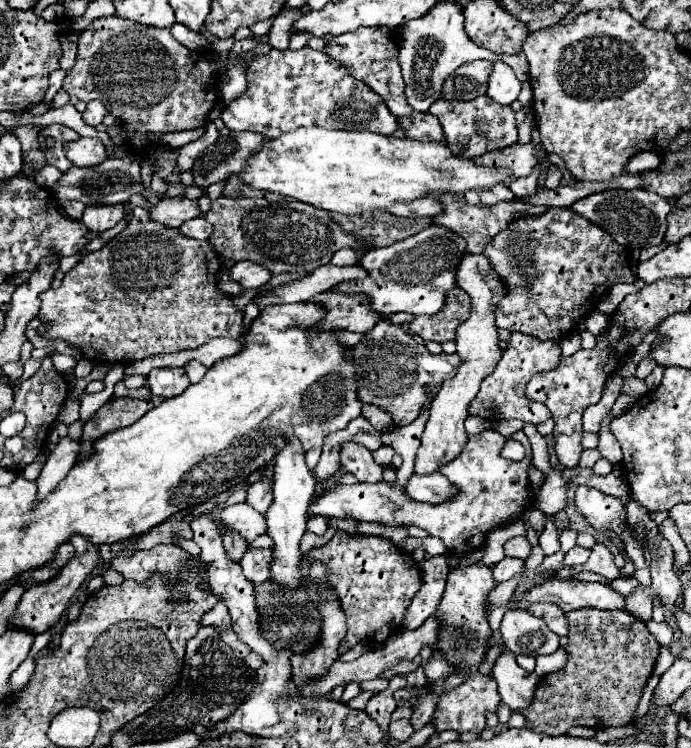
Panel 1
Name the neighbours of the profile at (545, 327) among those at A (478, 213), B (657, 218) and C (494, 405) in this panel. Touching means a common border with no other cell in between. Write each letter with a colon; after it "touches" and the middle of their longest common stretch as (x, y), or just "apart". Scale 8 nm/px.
A: touches (497, 234)
B: touches (599, 228)
C: touches (534, 336)

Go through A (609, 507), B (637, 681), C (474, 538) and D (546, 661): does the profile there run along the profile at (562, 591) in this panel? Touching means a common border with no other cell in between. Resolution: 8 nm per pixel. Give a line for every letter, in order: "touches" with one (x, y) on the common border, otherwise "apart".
A: apart
B: touches (598, 609)
C: apart
D: apart

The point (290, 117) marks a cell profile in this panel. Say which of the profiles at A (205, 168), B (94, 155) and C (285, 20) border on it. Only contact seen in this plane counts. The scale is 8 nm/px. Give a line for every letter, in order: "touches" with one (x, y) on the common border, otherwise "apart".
A: touches (251, 130)
B: apart
C: touches (280, 48)

